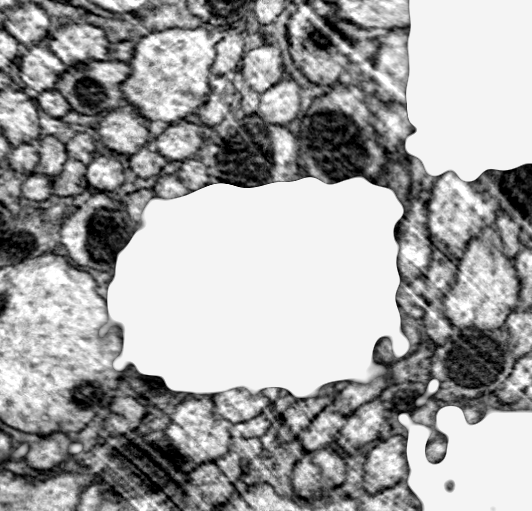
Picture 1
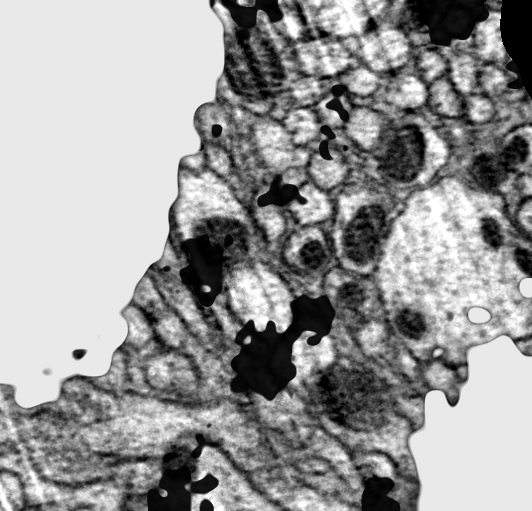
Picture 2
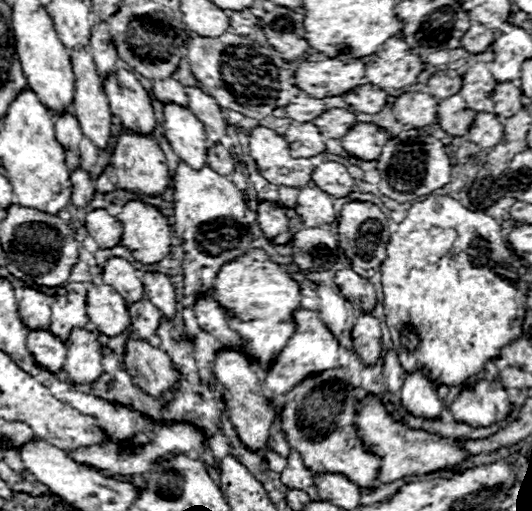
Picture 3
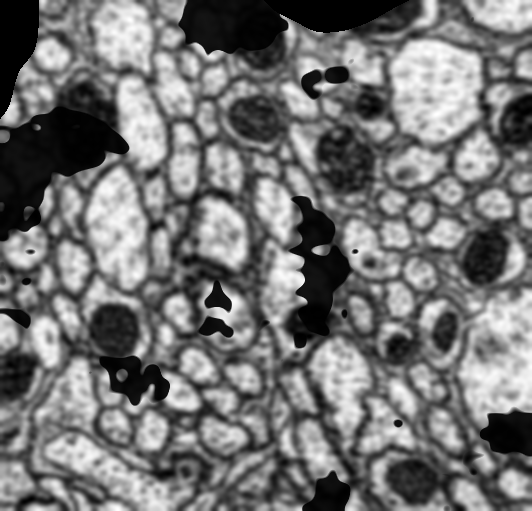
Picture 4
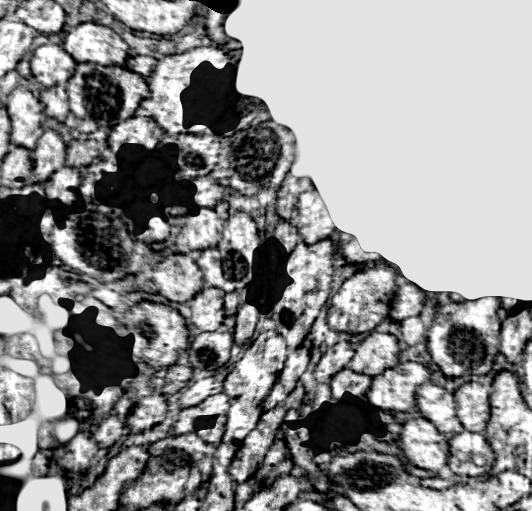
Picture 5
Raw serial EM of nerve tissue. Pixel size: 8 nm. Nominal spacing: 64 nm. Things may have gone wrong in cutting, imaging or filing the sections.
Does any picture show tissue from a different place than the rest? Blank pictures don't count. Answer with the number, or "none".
none

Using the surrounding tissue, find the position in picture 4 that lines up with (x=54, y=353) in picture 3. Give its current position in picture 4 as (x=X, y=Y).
(x=129, y=431)

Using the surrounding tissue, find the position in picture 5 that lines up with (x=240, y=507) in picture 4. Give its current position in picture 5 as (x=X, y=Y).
(x=307, y=504)

